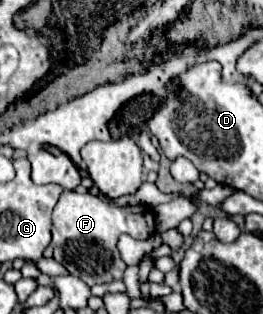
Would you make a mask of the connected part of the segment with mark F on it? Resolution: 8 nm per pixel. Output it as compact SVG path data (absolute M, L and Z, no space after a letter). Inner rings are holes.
M67 190L61 194L55 210L53 210L53 240L51 240L51 248L53 248L53 258L57 262L61 262L69 274L81 278L87 286L93 284L109 284L113 280L123 278L123 272L127 268L127 264L123 262L123 258L119 256L117 250L117 240L121 234L129 234L137 240L147 240L151 234L155 234L155 214L153 208L143 206L143 210L137 208L113 208L105 202L101 202L97 196L91 196L87 192L75 192L75 190Z

